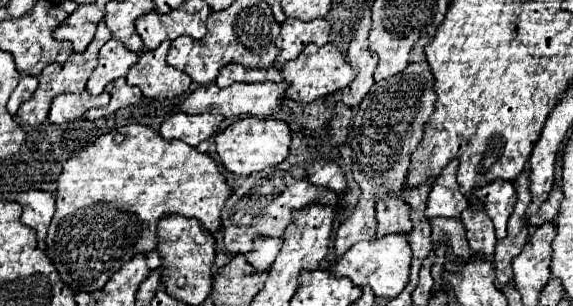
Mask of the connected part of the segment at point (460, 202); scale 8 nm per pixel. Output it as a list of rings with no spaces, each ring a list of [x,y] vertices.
[[[451,161],[441,175],[433,181],[433,189],[429,193],[425,217],[453,217],[459,219],[463,209],[469,209],[467,197],[461,193],[459,183],[457,183],[457,161]]]

